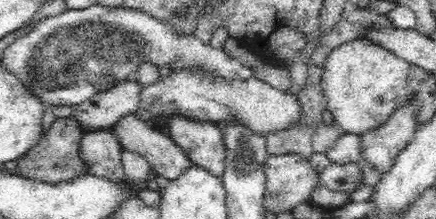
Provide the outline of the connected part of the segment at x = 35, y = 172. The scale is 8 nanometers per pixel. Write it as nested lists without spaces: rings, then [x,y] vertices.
[[[74,116],[56,118],[38,143],[19,157],[17,167],[20,168],[24,177],[50,185],[62,183],[62,181],[72,181],[76,177],[88,174],[88,166],[82,158],[81,144],[86,132]]]

